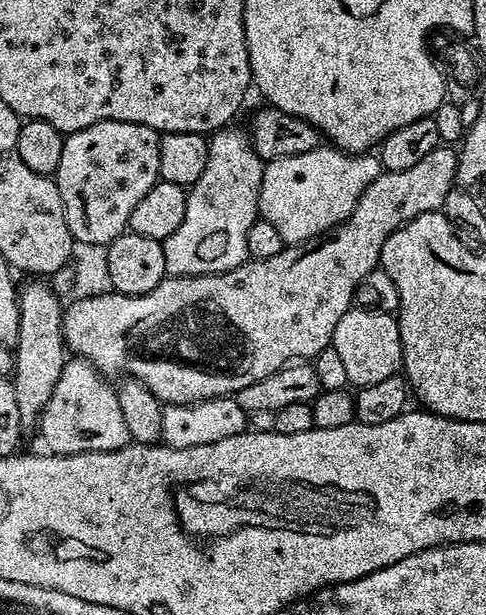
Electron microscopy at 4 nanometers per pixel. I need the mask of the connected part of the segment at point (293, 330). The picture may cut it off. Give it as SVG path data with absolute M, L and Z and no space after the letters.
M440 146L429 150L429 154L425 154L425 158L421 158L421 162L417 162L417 166L409 166L409 170L380 171L379 177L367 187L365 194L361 194L357 206L343 223L306 246L284 247L283 252L277 254L277 258L248 259L233 270L213 272L209 276L167 276L156 288L149 290L149 294L140 296L123 296L112 290L103 296L75 298L71 305L68 303L63 309L64 345L70 351L72 348L75 351L72 353L76 357L91 361L104 377L119 376L118 378L123 378L128 376L130 379L144 384L164 405L191 405L219 397L234 397L236 392L245 390L245 386L253 386L253 382L281 370L287 364L310 361L317 354L321 354L321 350L331 347L333 330L337 330L337 322L341 322L341 314L345 314L353 306L357 282L361 282L361 278L365 278L365 274L369 274L369 270L380 267L379 255L381 246L385 246L385 238L389 238L389 234L393 234L393 230L397 230L402 224L407 224L421 214L440 211L446 205L447 195L455 181L458 165L458 151L451 146Z

